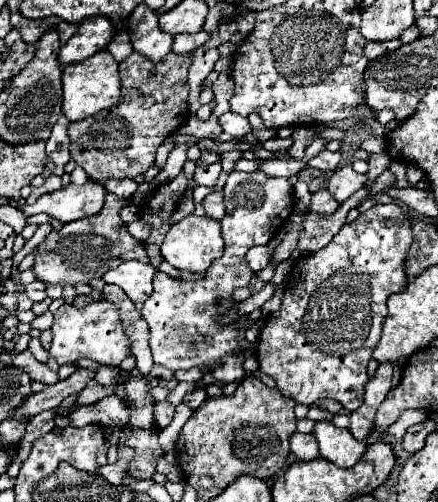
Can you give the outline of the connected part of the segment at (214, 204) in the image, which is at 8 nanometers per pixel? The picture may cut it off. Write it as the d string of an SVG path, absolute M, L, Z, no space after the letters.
M212 191L210 195L206 195L204 201L202 201L202 207L204 207L204 211L206 211L208 217L222 219L222 217L224 217L224 201L222 201L222 193L220 193L220 191Z

